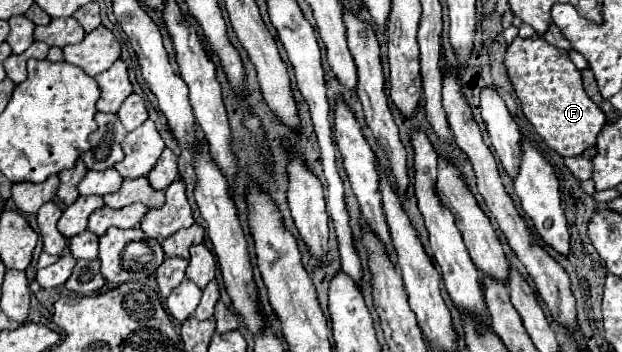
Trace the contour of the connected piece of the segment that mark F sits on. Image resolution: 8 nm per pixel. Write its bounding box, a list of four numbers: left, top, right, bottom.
[504,38,606,156]

